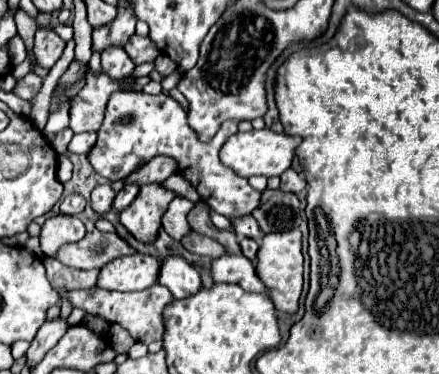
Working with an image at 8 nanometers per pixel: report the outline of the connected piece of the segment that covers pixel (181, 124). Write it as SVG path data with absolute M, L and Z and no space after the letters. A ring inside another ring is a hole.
M120 91L114 93L108 101L104 125L98 131L98 141L90 149L88 159L96 173L110 181L118 181L130 175L138 165L148 163L152 157L168 155L176 161L178 173L198 191L202 201L212 211L224 217L238 219L250 215L258 207L260 191L252 189L248 179L238 177L234 171L226 169L218 159L220 147L236 131L238 121L224 121L214 139L210 143L202 143L198 141L196 133L188 127L186 111L174 97L166 93L150 95L143 91Z

